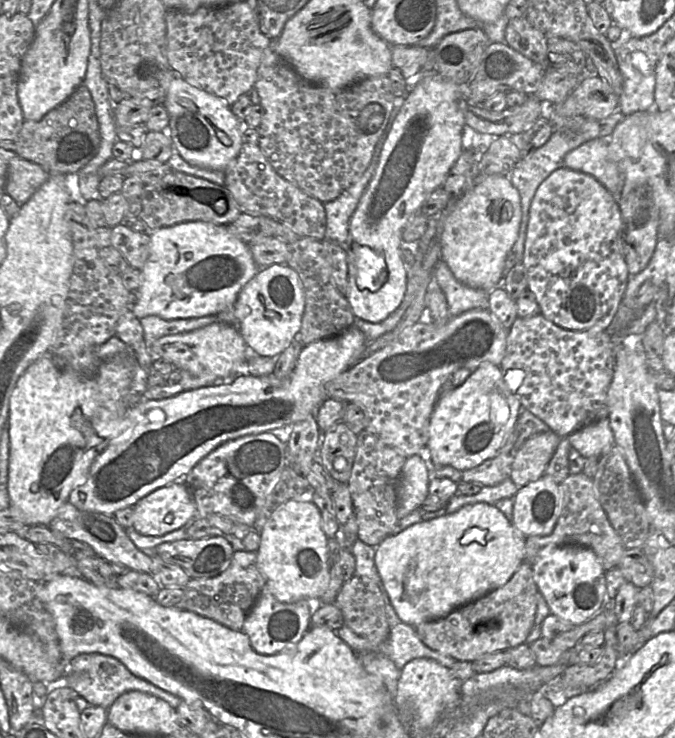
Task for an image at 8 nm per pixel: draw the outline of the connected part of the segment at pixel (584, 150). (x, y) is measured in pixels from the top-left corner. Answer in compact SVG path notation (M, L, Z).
M607 138L588 140L569 151L562 166L592 176L612 194L616 202L619 201L622 175L610 158Z

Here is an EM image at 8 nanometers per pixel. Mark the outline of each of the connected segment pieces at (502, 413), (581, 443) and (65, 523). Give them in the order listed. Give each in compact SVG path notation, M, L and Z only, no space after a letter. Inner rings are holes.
M490 362L480 364L461 385L440 395L433 407L426 442L432 463L465 470L494 457L519 411L520 401L506 386L500 367Z
M608 417L587 424L566 437L570 445L585 458L601 457L615 445Z
M66 501L51 520L48 527L65 539L78 540L90 545L97 557L109 563L124 566L127 570L144 572L152 575L153 560L149 551L141 551L129 539L126 529L115 520L114 515L88 512L77 509Z

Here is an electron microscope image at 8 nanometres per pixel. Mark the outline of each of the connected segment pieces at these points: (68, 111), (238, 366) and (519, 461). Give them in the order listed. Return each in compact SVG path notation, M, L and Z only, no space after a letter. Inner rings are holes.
M81 84L72 95L39 121L26 121L15 139L18 157L40 165L49 173L77 173L99 151L100 131L95 105L88 88Z
M221 322L190 332L163 336L150 346L154 358L164 359L173 364L175 369L186 370L204 380L250 375L247 369L249 350L238 328Z
M552 430L531 435L517 450L510 467L510 478L517 487L535 481L545 469L561 437Z

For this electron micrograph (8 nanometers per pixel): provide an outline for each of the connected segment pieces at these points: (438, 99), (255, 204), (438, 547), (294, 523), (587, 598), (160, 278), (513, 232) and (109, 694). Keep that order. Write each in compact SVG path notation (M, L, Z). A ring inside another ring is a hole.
M423 72L416 80L409 84L409 91L404 97L401 104L400 111L393 123L392 129L383 146L380 154L379 163L375 174L369 182L365 192L359 200L359 203L352 214L349 221L349 237L346 244L338 244L347 252L348 264L348 288L345 295L356 319L364 320L371 323L379 323L385 320L391 313L393 313L401 304L406 291L406 270L401 259L401 243L402 232L412 217L417 215L421 206L428 198L428 196L436 189L443 186L443 183L448 175L451 167L463 151L462 147L462 132L466 125L464 118L465 102L471 102L467 98L467 85L459 85L449 79L440 76L436 72Z
M243 143L238 156L224 173L224 186L231 192L241 213L267 216L286 224L300 237L324 240L324 204L277 174L257 143Z
M477 502L474 504L465 505L451 514L445 514L428 521L420 521L410 525L398 534L389 534L376 546L374 563L384 587L389 594L389 598L396 614L403 622L415 627L418 624L426 621L443 618L453 610L472 602L489 593L490 591L504 585L515 573L519 565L524 561L525 540L526 537L513 525L512 522L508 521L505 515L498 510L495 505L485 502Z
M290 499L280 505L261 530L260 539L258 569L276 600L294 603L321 597L329 583L327 537L312 501Z
M548 545L532 563L533 578L550 613L574 624L585 622L604 608L607 598L606 570L591 549L580 545Z
M188 221L158 228L150 235L150 254L141 269L141 285L136 291L131 291L134 294L132 312L138 319L156 315L165 320L217 315L234 307L242 288L259 270L249 244L234 236L227 225Z
M475 175L458 198L447 216L441 234L441 259L448 265L454 277L470 287L492 291L502 287L506 259L517 240L521 221L520 196L506 175Z
M83 653L71 659L67 663L65 675L61 677L56 685L69 686L75 690L79 696L83 697L90 706L101 706L106 709L108 709L119 696L129 691L140 691L153 695L166 701L174 709L176 709L182 701L179 697L142 678L136 677L116 658L99 653ZM105 664L114 667L115 670L112 674L108 674L104 670Z

